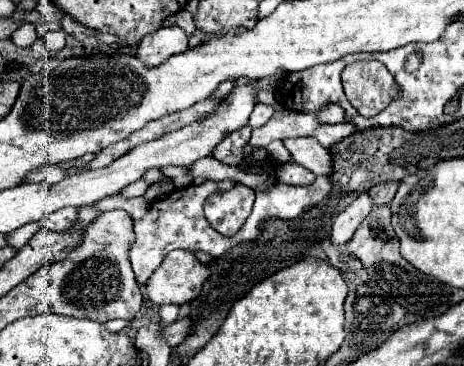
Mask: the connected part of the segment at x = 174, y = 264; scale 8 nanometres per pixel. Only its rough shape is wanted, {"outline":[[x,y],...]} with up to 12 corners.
{"outline":[[175,249],[149,277],[151,303],[199,297],[211,269]]}

